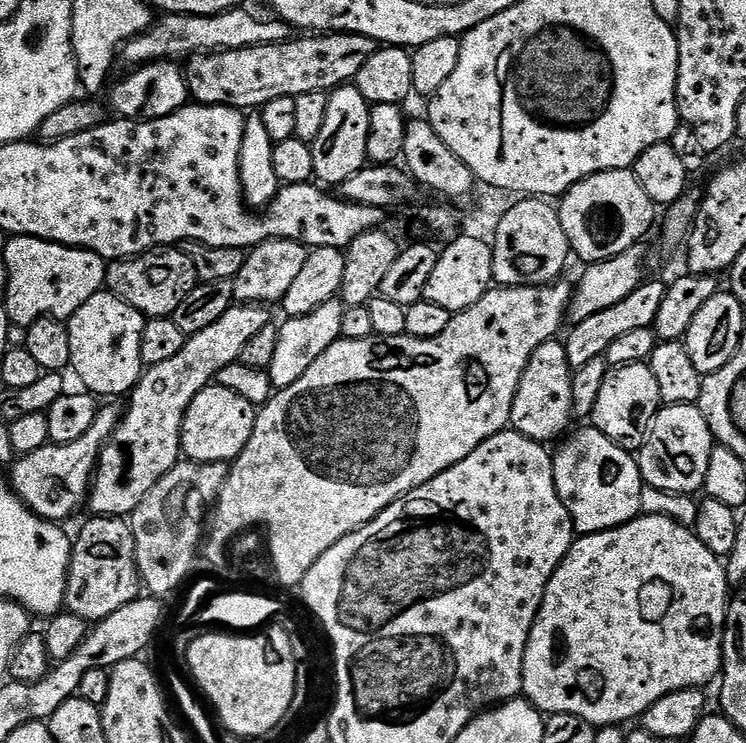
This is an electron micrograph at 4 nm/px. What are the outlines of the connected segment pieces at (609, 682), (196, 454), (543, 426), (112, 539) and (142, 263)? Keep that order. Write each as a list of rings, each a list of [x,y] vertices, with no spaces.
[[[641,514],[629,524],[573,539],[566,558],[562,558],[558,570],[546,586],[542,606],[538,610],[536,621],[530,630],[530,638],[526,642],[522,670],[523,695],[528,703],[533,704],[544,714],[570,714],[582,718],[593,726],[627,725],[627,720],[635,721],[643,712],[650,710],[650,706],[654,706],[658,698],[666,698],[666,694],[674,694],[687,688],[703,689],[704,684],[710,683],[712,679],[713,683],[721,675],[724,662],[724,624],[728,620],[729,603],[730,585],[721,557],[711,553],[699,541],[693,529],[682,526],[670,518]]]
[[[215,382],[199,392],[190,402],[182,422],[181,453],[198,464],[228,464],[242,454],[254,430],[257,409],[246,398],[226,390]]]
[[[556,338],[547,340],[542,342],[542,346],[538,346],[538,350],[534,350],[530,362],[526,362],[526,370],[522,370],[522,378],[518,382],[518,394],[514,394],[511,427],[531,440],[559,441],[574,424],[572,414],[574,370],[568,361],[567,347],[558,341]]]
[[[93,515],[91,519],[86,521],[81,526],[80,533],[74,536],[72,561],[68,567],[68,581],[64,595],[64,608],[85,622],[99,622],[110,614],[114,614],[114,610],[122,610],[122,606],[141,599],[142,581],[136,565],[136,543],[131,523],[119,516]]]
[[[161,246],[140,256],[130,256],[127,260],[114,260],[108,264],[107,291],[112,292],[122,302],[134,306],[145,318],[154,316],[171,317],[186,299],[186,294],[197,286],[194,262],[176,246]]]

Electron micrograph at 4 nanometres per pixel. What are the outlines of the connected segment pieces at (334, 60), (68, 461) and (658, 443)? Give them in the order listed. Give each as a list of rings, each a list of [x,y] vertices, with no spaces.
[[[334,32],[331,34],[304,34],[299,38],[285,40],[282,44],[259,44],[253,48],[239,48],[229,52],[206,52],[197,54],[183,65],[191,99],[198,104],[224,104],[228,108],[259,110],[274,98],[301,96],[311,92],[331,92],[333,88],[355,81],[358,70],[376,52],[377,41],[357,32]]]
[[[105,403],[94,418],[90,430],[86,430],[82,438],[65,444],[49,442],[42,446],[42,450],[34,450],[34,454],[21,456],[11,465],[12,490],[35,516],[42,520],[65,522],[64,520],[70,519],[80,507],[85,507],[92,487],[92,478],[96,474],[96,464],[100,460],[100,452],[120,425],[122,408],[116,404],[119,403]]]
[[[669,404],[661,407],[656,417],[652,419],[652,427],[648,429],[648,435],[644,438],[644,447],[638,452],[640,476],[645,484],[654,486],[658,490],[699,493],[706,482],[706,470],[710,466],[713,447],[712,431],[696,404]]]

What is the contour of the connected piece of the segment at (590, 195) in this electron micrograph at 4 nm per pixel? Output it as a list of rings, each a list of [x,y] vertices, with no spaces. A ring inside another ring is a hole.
[[[621,170],[618,172],[599,172],[593,176],[587,176],[585,180],[580,180],[564,193],[558,204],[562,230],[566,230],[568,247],[583,262],[588,264],[597,264],[600,260],[609,260],[626,250],[630,246],[641,243],[645,238],[644,235],[652,228],[652,223],[657,223],[658,208],[642,190],[638,182],[635,171]]]

